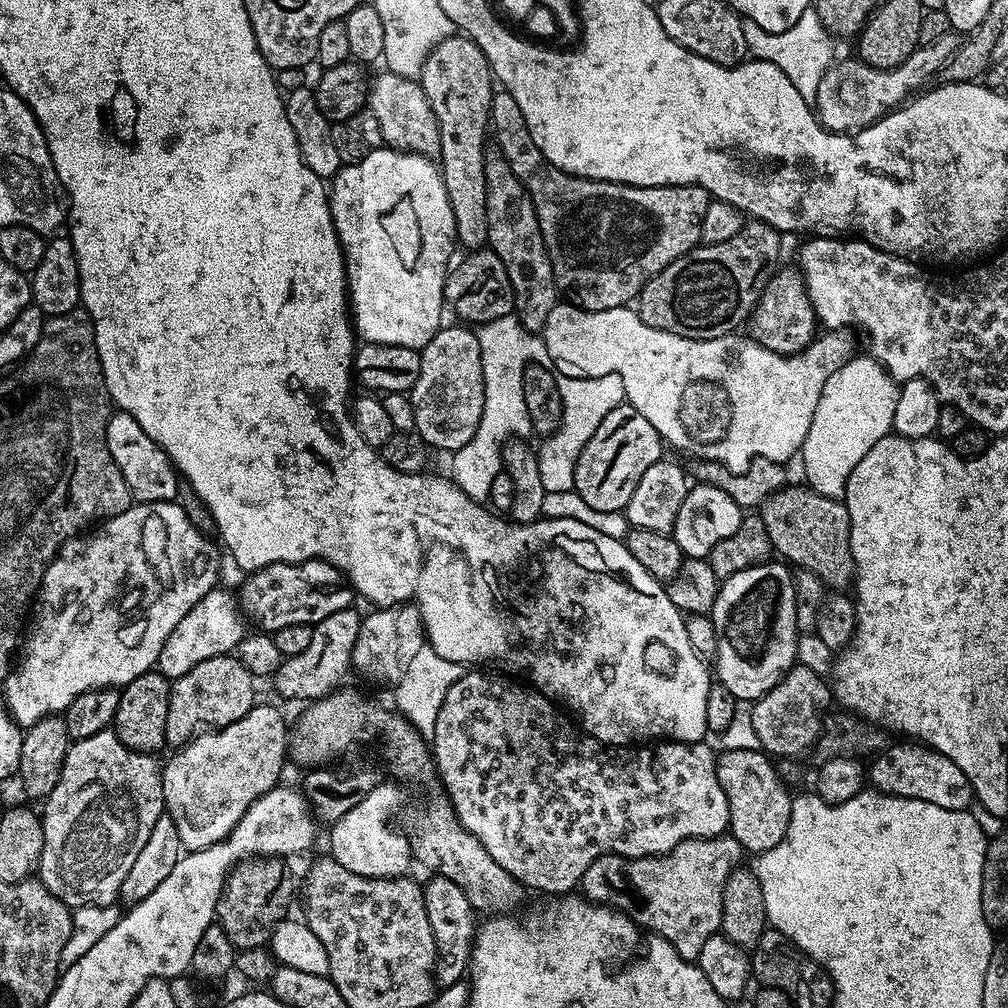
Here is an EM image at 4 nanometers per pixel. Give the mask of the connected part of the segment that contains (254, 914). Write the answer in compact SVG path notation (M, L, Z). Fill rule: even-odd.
M253 856L251 860L243 860L242 863L235 864L229 872L216 907L216 915L221 930L228 935L228 941L233 948L243 950L265 947L269 943L276 924L285 919L284 908L292 904L292 880L284 876L284 864L285 861L279 856Z

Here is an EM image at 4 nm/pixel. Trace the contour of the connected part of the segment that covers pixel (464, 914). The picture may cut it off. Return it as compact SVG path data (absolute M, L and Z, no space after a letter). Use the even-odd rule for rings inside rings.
M436 874L431 879L429 884L423 885L423 889L426 914L430 918L430 930L434 930L436 943L434 975L440 988L449 988L452 984L461 983L469 971L478 927L478 913L472 907L470 898L466 898L466 894L462 894L461 888L454 886L450 878Z

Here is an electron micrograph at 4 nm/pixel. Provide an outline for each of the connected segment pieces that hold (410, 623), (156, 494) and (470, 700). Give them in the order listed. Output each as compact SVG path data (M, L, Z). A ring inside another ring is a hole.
M412 603L394 607L373 609L361 619L354 652L352 668L388 686L395 686L406 674L411 659L426 646L426 637L420 623L420 612Z
M116 410L109 416L106 446L110 450L110 458L114 458L118 470L122 470L126 486L130 486L133 501L149 504L177 499L176 487L182 484L182 480L171 458L160 449L158 442L154 442L154 438L150 438L150 434L146 434L146 430L142 430L142 426L138 426L138 422L134 422L134 418L130 418L130 414Z
M484 670L465 671L464 676L458 678L458 682L450 686L450 690L446 690L442 710L438 710L438 722L434 722L430 751L435 775L437 777L440 775L445 788L443 791L451 800L452 809L456 811L456 816L462 822L464 829L486 848L486 854L490 854L490 858L494 858L494 862L498 862L502 870L506 870L525 889L533 888L536 892L571 893L579 885L582 874L586 874L590 862L603 856L629 856L630 858L664 856L670 850L674 850L678 842L686 842L690 838L714 838L723 836L729 831L730 810L726 802L726 794L722 786L718 786L717 753L712 752L708 742L699 744L660 742L655 746L608 747L577 727L557 705L546 699L538 690L508 678L501 678L496 674L489 674Z

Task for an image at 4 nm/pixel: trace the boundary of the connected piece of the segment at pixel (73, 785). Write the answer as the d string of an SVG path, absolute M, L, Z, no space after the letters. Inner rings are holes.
M105 730L98 734L90 734L90 738L82 738L81 740L73 740L68 745L68 753L62 762L62 774L58 778L58 782L54 786L54 790L50 790L50 794L43 801L42 807L42 823L44 826L44 841L42 842L42 858L40 859L40 867L38 869L38 878L46 886L46 890L50 890L50 894L54 894L54 898L58 898L67 908L77 909L86 906L106 906L107 904L116 904L122 882L125 881L126 874L129 873L130 866L137 859L137 855L141 853L142 846L150 836L150 832L154 828L154 824L160 816L165 815L164 791L162 790L162 782L160 774L161 765L156 764L157 757L146 752L135 752L130 750L124 743L117 738L115 731Z

